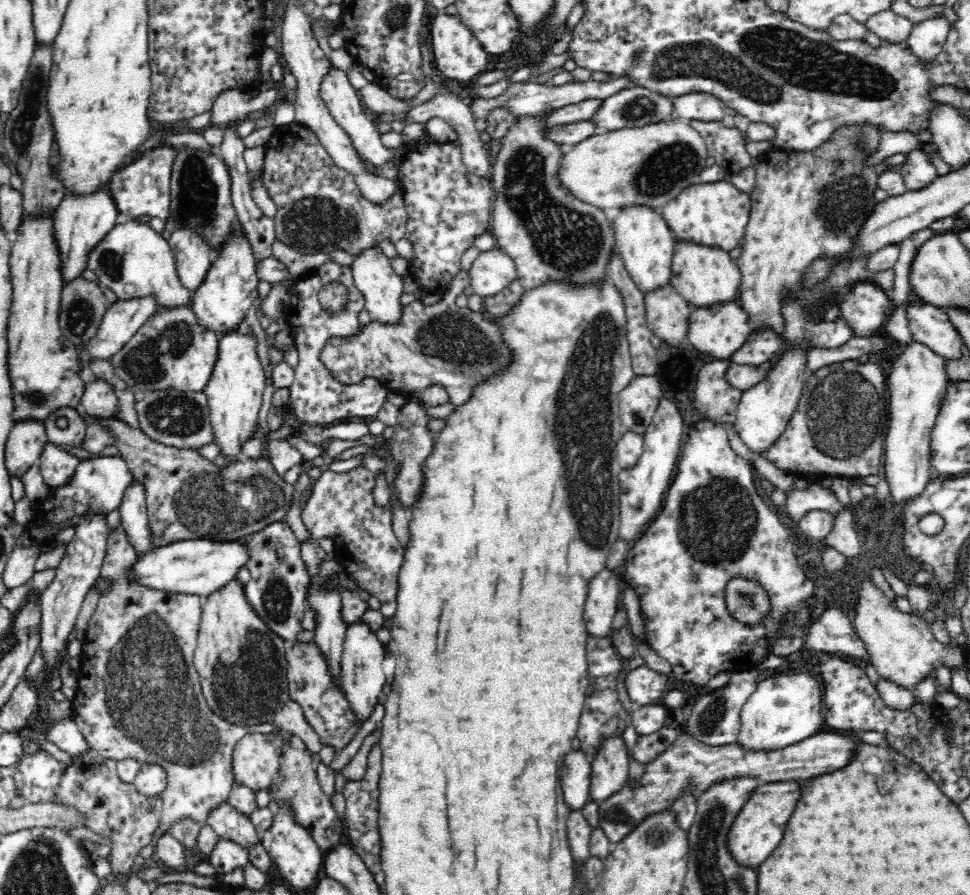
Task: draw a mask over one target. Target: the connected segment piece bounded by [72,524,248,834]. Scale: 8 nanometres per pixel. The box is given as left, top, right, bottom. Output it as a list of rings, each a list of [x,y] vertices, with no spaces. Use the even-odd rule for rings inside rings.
[[[122,524],[109,534],[106,550],[100,577],[108,578],[112,588],[100,597],[96,611],[88,622],[76,672],[78,690],[72,701],[72,717],[86,742],[101,757],[113,761],[133,758],[140,765],[154,763],[165,770],[167,785],[160,794],[163,809],[159,830],[162,833],[169,834],[170,828],[182,818],[191,818],[204,825],[210,812],[228,801],[235,782],[234,748],[246,736],[248,729],[214,714],[202,695],[198,671],[193,663],[201,622],[202,598],[194,594],[151,590],[131,582],[129,571],[136,564],[138,555],[128,542]]]

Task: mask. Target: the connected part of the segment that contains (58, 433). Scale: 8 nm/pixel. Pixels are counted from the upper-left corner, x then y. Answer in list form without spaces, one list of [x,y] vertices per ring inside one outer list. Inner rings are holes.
[[[58,408],[45,419],[47,439],[50,443],[59,446],[76,446],[83,448],[83,438],[88,424],[88,417],[82,417],[76,408]],[[66,418],[68,425],[66,428],[58,427],[56,420]]]

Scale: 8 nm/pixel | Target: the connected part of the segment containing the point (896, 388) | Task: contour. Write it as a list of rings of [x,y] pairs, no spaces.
[[[913,340],[904,352],[892,363],[887,376],[887,390],[890,397],[889,425],[884,441],[884,476],[890,486],[891,499],[903,506],[920,496],[931,482],[931,448],[930,440],[946,387],[951,379],[946,375],[944,367],[946,359],[938,357],[925,344]]]

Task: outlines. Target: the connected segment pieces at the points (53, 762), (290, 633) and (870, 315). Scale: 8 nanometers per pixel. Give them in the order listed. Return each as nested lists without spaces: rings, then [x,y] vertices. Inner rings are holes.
[[[45,750],[23,756],[13,775],[21,796],[32,803],[52,803],[64,764]]]
[[[280,520],[252,533],[245,540],[250,556],[247,568],[251,575],[245,587],[246,601],[268,625],[268,629],[286,644],[297,641],[308,607],[308,588],[313,584],[313,579],[306,571],[306,563],[300,557],[301,543],[298,537],[285,520]]]
[[[864,279],[852,284],[848,294],[844,296],[844,301],[838,305],[841,318],[850,325],[855,336],[866,337],[870,334],[877,334],[884,322],[889,318],[893,310],[893,303],[890,295],[880,288],[872,280]]]

